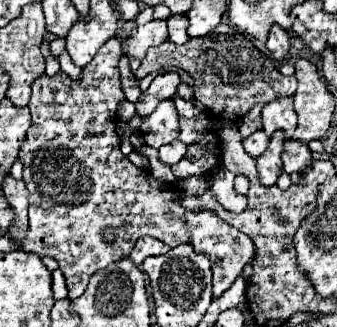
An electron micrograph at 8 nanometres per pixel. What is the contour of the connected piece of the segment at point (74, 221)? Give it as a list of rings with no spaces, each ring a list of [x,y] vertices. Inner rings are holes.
[[[121,38],[109,39],[94,56],[94,60],[82,68],[78,80],[72,80],[62,70],[54,76],[42,74],[32,84],[32,96],[28,104],[32,112],[32,126],[28,128],[26,140],[22,142],[20,160],[24,164],[24,182],[30,192],[30,222],[26,240],[20,248],[38,256],[52,256],[60,264],[60,270],[66,278],[68,296],[72,296],[72,300],[84,294],[92,274],[110,266],[112,262],[128,258],[140,236],[154,236],[170,248],[188,242],[188,232],[184,230],[184,208],[176,202],[176,186],[164,186],[148,170],[136,168],[120,152],[116,110],[124,100],[118,74],[118,62],[124,55],[122,46]]]

